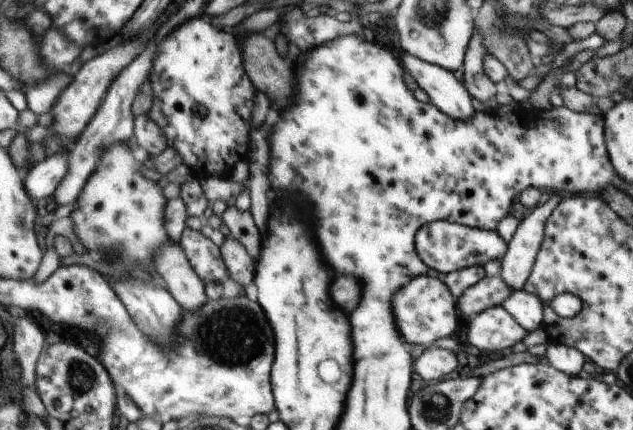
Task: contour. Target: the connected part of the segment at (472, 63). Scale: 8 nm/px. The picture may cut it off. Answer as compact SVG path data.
M475 31L465 54L462 73L468 94L482 103L497 95L496 84L484 72L484 55L488 55L488 51L482 43L482 35Z

